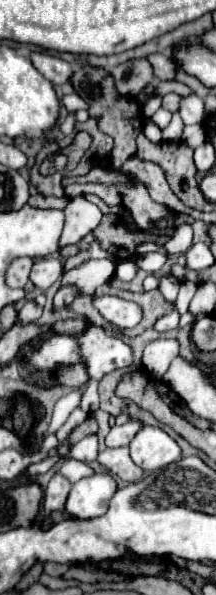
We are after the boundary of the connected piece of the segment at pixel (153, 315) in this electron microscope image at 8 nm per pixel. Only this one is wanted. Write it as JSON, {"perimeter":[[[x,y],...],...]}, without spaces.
{"perimeter":[[[157,289],[145,291],[145,293],[119,291],[117,295],[123,297],[123,299],[129,299],[129,301],[135,301],[135,303],[139,303],[143,307],[143,319],[141,319],[141,323],[135,329],[131,329],[131,331],[123,331],[125,335],[139,335],[145,329],[153,329],[153,325],[157,323],[157,319],[161,319],[163,315],[167,315],[167,313],[173,311],[173,303],[169,303],[167,299],[163,299],[163,295]]]}

